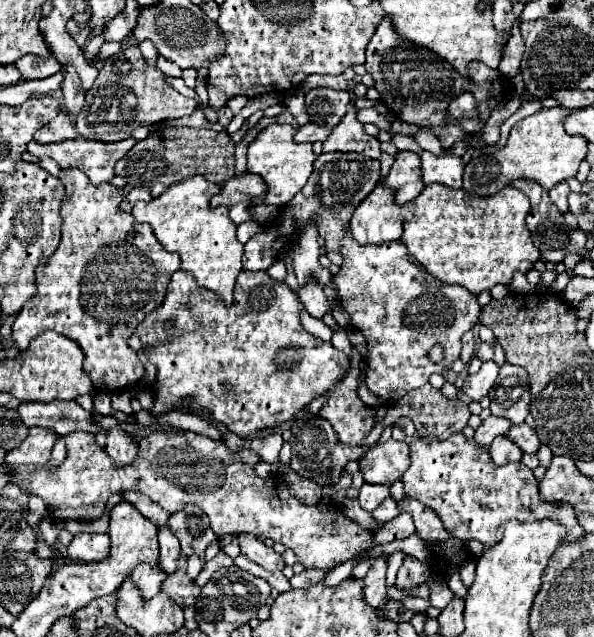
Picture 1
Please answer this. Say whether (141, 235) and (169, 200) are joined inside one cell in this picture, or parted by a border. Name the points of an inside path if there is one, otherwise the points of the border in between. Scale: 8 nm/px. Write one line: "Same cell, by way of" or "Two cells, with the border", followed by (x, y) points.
Two cells, with the border (131, 212), (135, 217), (136, 223), (146, 223), (146, 225), (153, 229), (157, 240), (161, 242), (163, 248), (179, 255), (180, 269)

